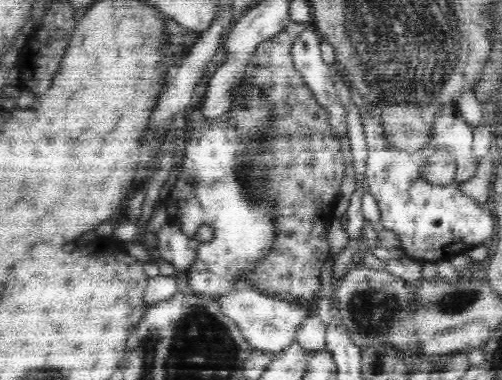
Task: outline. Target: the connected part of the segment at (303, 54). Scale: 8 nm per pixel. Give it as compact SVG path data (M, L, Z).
M313 28L304 31L292 43L292 61L296 70L304 77L308 88L314 92L318 104L328 112L328 124L336 142L348 135L346 128L346 108L342 106L334 87L334 69L328 67L320 54L319 35Z

